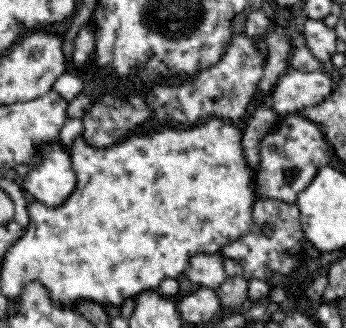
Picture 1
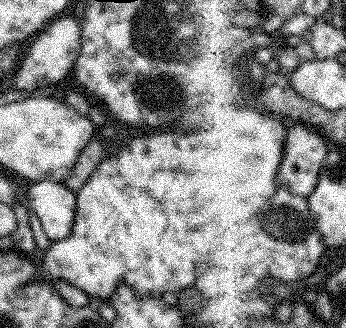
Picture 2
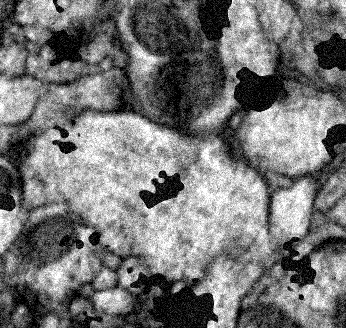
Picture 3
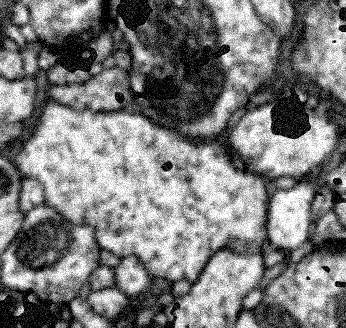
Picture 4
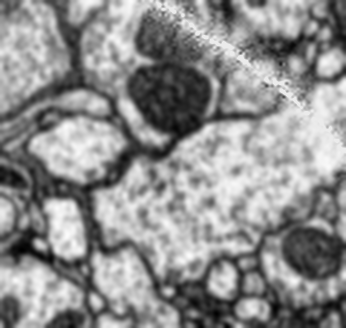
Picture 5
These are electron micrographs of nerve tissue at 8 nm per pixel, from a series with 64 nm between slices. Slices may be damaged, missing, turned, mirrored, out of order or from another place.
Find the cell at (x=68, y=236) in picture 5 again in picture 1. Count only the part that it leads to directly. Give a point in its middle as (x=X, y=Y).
(x=52, y=182)

